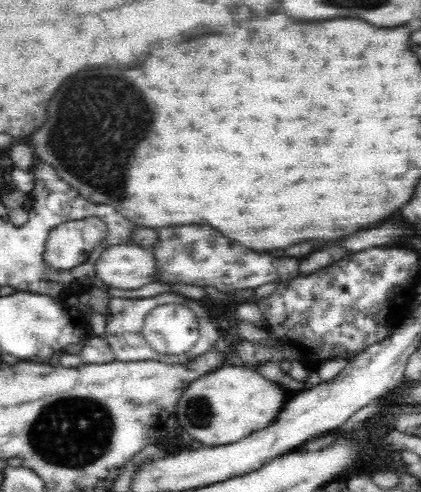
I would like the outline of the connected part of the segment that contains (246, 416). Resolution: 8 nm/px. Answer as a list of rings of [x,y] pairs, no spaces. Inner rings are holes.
[[[221,366],[188,385],[177,402],[175,417],[179,430],[186,430],[202,446],[232,444],[270,426],[286,404],[286,392],[252,368]]]

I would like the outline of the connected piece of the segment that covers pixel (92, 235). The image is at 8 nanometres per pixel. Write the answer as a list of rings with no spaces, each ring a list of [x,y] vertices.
[[[100,217],[66,221],[49,232],[43,250],[45,266],[65,274],[86,260],[86,256],[107,235],[108,229]]]

